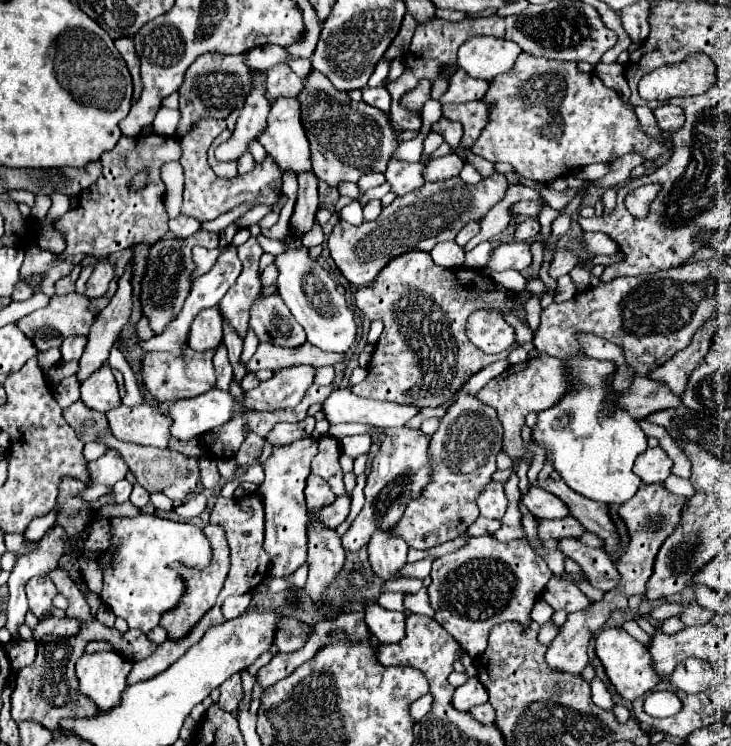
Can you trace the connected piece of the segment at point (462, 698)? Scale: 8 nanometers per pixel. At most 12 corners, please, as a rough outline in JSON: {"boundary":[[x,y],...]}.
{"boundary":[[470,677],[456,689],[452,705],[470,711],[488,701],[486,687]]}

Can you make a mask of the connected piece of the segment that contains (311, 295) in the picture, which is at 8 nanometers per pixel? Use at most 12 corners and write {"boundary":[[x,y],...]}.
{"boundary":[[294,245],[278,267],[278,295],[310,341],[346,353],[356,339],[352,307],[328,271]]}

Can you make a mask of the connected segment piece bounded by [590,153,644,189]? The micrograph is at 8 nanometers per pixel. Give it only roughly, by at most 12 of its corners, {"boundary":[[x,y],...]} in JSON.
{"boundary":[[628,153],[610,163],[608,175],[592,181],[596,189],[618,185],[644,159]]}

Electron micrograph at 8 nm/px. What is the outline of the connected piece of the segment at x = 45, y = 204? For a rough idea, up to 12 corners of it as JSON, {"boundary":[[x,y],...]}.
{"boundary":[[38,195],[32,215],[42,219],[50,209],[50,197]]}

